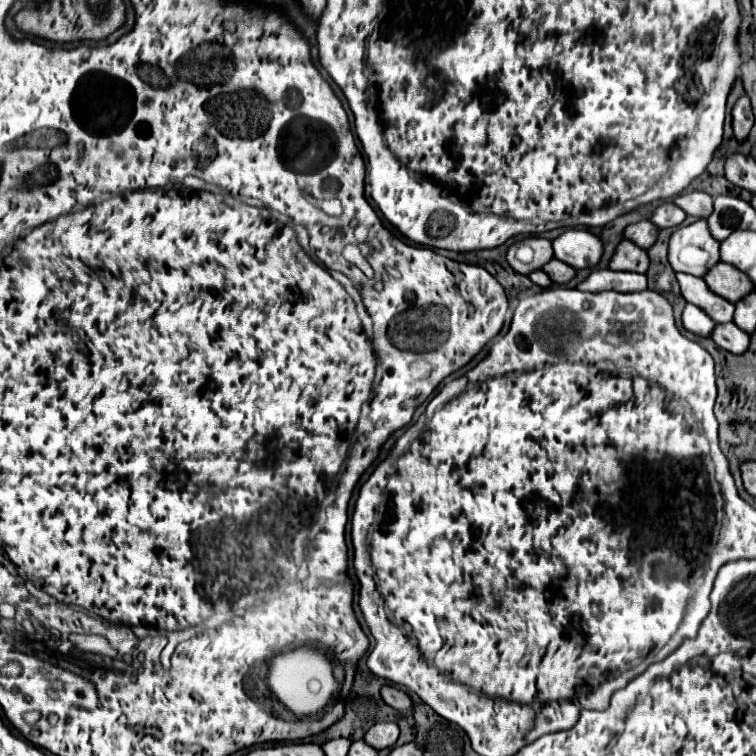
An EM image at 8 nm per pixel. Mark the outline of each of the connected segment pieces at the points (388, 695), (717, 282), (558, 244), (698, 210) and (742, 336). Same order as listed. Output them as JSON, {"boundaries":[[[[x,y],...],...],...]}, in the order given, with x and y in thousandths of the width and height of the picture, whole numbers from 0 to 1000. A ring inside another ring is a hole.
{"boundaries":[[[[508,907],[505,923],[513,934],[519,934],[524,939],[545,939],[545,923],[534,913],[526,913],[521,907]]],[[[950,347],[931,365],[931,370],[942,381],[942,386],[947,386],[950,392],[960,394],[968,402],[974,402],[979,394],[984,394],[987,389],[992,389],[997,384],[997,376],[992,373],[992,368],[984,360],[974,357],[971,352],[963,352],[958,347]]],[[[751,304],[741,310],[733,320],[733,336],[738,344],[754,349],[757,354],[786,354],[799,333],[796,317],[778,304]]],[[[910,254],[910,257],[894,259],[889,267],[918,288],[937,288],[937,283],[942,283],[944,262],[931,254]]],[[[963,426],[963,429],[950,429],[950,431],[944,434],[944,439],[942,439],[942,450],[944,450],[952,460],[958,460],[958,463],[963,463],[963,466],[968,466],[968,468],[981,468],[981,466],[987,466],[989,458],[992,458],[992,442],[984,439],[984,437],[979,437],[979,434],[976,434],[974,429],[968,429],[968,426]]]]}

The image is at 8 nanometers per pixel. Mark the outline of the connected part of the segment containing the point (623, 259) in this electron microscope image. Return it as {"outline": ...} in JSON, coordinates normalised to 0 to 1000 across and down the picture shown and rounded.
{"outline":[[[833,317],[820,320],[820,325],[815,328],[812,341],[807,344],[807,354],[810,357],[825,357],[825,360],[854,362],[857,352],[860,352],[857,333],[852,328],[847,328],[847,325],[841,325]]]}

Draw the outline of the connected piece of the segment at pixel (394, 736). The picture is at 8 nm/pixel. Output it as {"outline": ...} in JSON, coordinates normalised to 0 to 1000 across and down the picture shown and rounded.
{"outline":[[[500,955],[481,974],[481,981],[497,992],[516,989],[524,984],[524,979],[526,979],[526,958],[524,955]]]}

